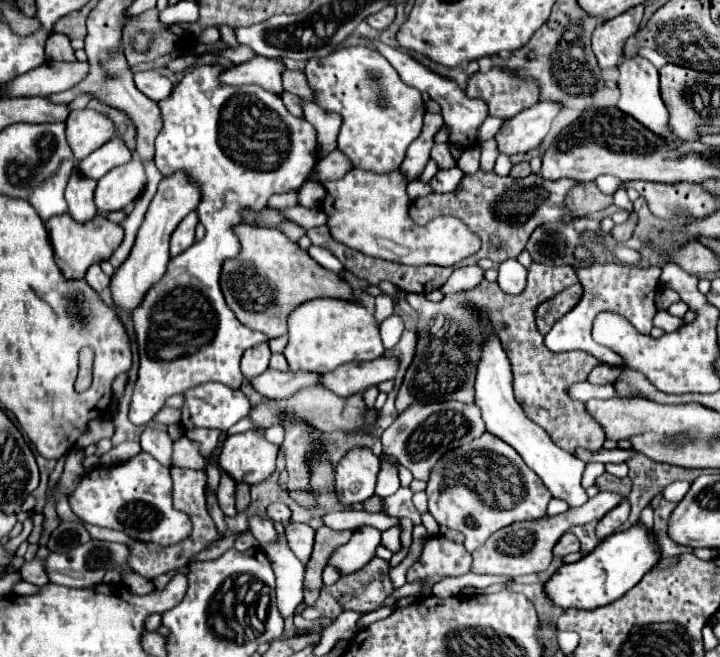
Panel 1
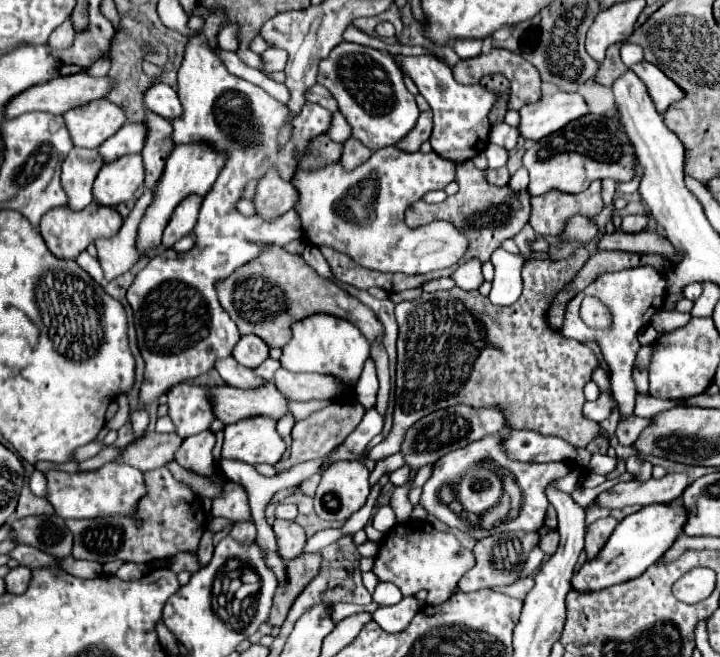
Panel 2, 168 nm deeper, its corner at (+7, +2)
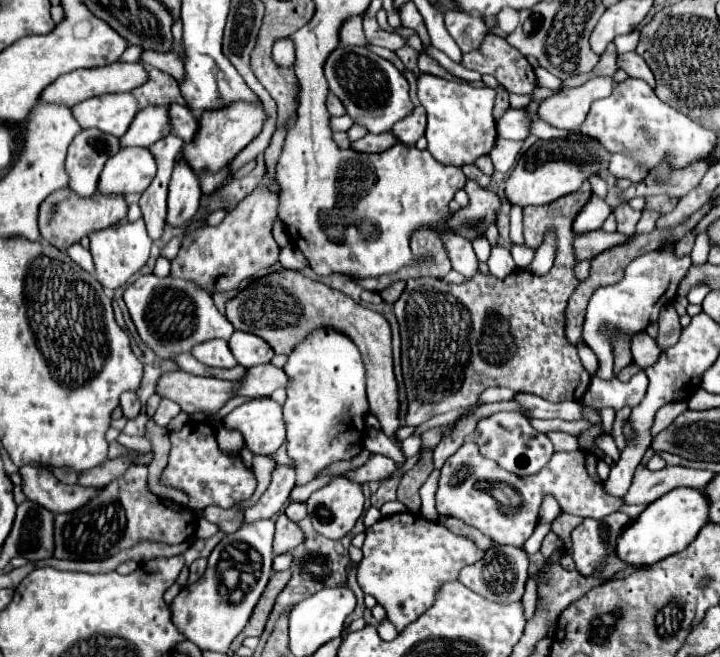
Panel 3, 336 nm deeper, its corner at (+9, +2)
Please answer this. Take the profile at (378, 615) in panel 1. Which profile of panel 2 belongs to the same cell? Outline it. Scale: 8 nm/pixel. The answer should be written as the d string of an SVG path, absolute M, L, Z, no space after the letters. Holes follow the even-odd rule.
M405 597L393 607L383 607L381 611L377 609L373 613L373 619L383 631L399 633L411 623L417 611L419 611L419 601L415 597Z

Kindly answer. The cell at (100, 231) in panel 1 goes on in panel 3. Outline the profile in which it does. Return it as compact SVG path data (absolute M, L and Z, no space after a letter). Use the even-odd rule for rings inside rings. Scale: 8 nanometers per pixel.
M61 189L57 193L51 193L39 209L39 231L45 241L49 241L53 247L65 251L73 243L79 243L85 235L93 231L101 231L111 227L113 223L119 223L127 215L127 203L123 197L99 197L95 193L93 197L81 199L71 189Z

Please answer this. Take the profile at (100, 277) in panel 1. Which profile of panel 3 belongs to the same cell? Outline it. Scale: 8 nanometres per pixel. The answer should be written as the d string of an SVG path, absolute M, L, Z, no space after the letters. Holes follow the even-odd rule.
M75 243L75 245L71 245L69 249L67 249L67 255L81 267L81 269L85 269L87 273L91 273L91 275L95 275L95 265L93 265L93 259L91 259L91 253L87 251L87 249L83 249L79 243Z

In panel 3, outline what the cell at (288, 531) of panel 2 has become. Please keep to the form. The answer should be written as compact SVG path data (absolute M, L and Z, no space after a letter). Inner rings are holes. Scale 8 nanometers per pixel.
M283 513L279 515L277 523L275 523L275 541L273 541L273 551L275 555L281 555L281 553L289 553L293 551L297 545L301 545L305 539L303 531L299 529L297 523L289 521Z

